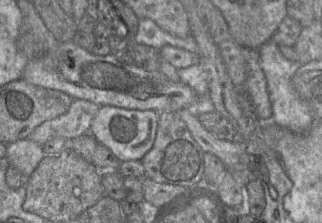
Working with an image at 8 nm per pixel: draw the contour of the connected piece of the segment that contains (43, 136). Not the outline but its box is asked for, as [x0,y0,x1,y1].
[29,99,100,146]

